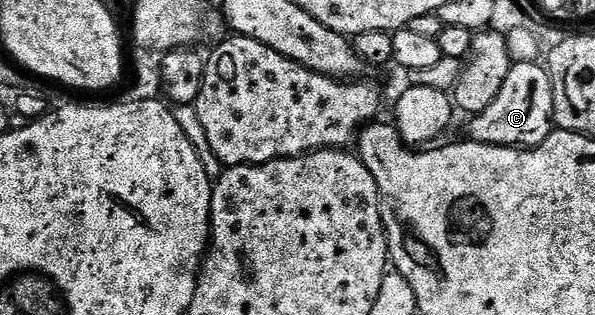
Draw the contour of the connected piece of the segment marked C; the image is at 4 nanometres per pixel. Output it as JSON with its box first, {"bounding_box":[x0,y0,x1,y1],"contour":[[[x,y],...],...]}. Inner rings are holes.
{"bounding_box":[467,62,555,148],"contour":[[[537,62],[514,63],[495,102],[491,102],[487,110],[476,113],[470,120],[473,121],[469,124],[467,136],[478,144],[494,144],[504,148],[538,148],[555,131],[553,83],[548,67]]]}

